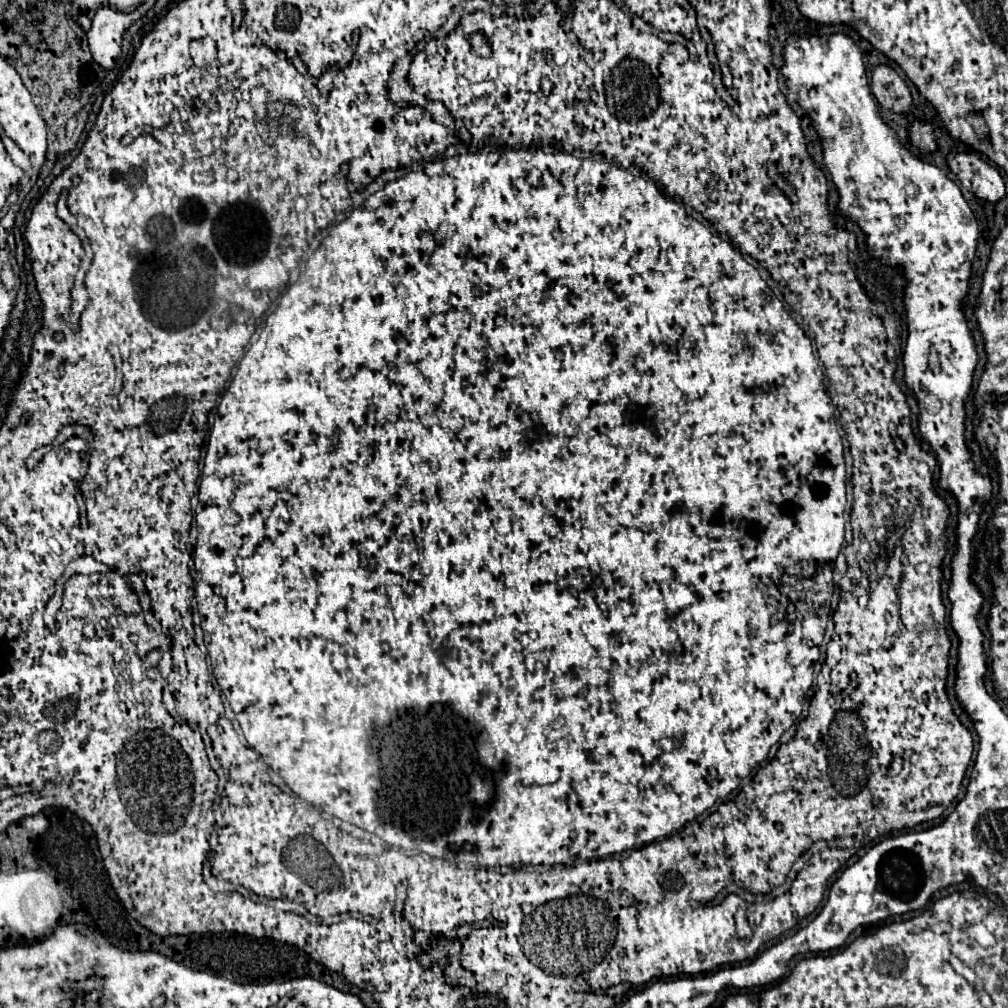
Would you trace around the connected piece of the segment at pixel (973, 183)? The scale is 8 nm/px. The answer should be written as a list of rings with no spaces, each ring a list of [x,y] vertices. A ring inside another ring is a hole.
[[[950,154],[948,164],[952,172],[960,178],[960,182],[980,200],[998,202],[1000,198],[1004,198],[1006,190],[1002,176],[994,166],[982,162],[976,154]]]

